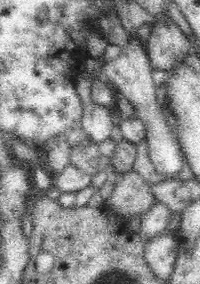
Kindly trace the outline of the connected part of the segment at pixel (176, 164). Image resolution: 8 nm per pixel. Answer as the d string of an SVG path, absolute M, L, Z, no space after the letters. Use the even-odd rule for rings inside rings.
M133 33L129 37L129 43L121 49L119 57L113 59L113 61L107 61L105 67L101 71L97 71L97 73L91 73L90 78L93 82L99 79L109 82L129 100L133 108L135 108L137 117L145 126L148 156L153 166L155 166L155 171L163 176L163 179L175 179L175 176L183 168L184 153L180 148L176 134L169 130L167 118L163 114L164 107L162 107L158 96L160 88L157 73L152 69L148 52L143 46L141 37L137 33Z

